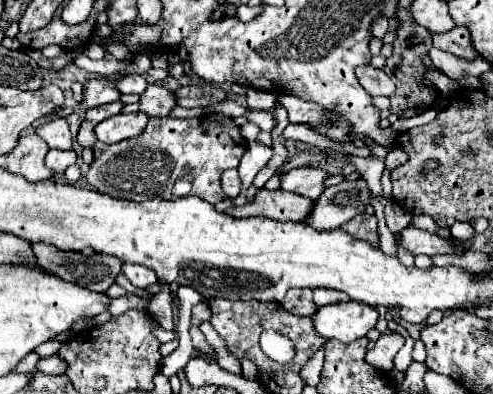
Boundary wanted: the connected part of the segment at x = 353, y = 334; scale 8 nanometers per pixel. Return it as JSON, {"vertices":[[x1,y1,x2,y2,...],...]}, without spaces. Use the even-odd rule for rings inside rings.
{"vertices":[[344,302,344,304,330,304,316,310,312,316,312,326,318,336,338,342,354,342,368,334,378,320,378,312,372,306,362,302]]}

